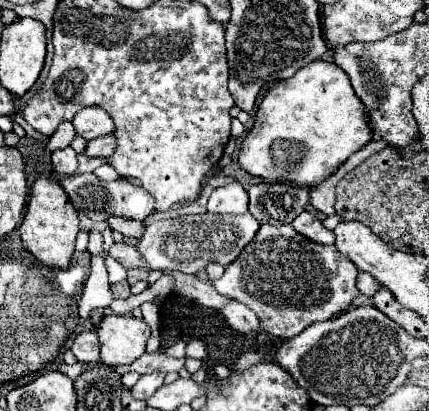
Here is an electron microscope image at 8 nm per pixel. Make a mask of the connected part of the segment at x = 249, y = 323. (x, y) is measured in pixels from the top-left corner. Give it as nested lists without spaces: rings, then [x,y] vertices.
[[[236,300],[228,302],[228,304],[224,306],[222,314],[224,314],[226,322],[228,322],[234,330],[238,330],[238,332],[242,332],[242,334],[256,332],[258,326],[260,326],[256,314],[254,314],[248,306],[244,306],[242,302],[236,302]]]

